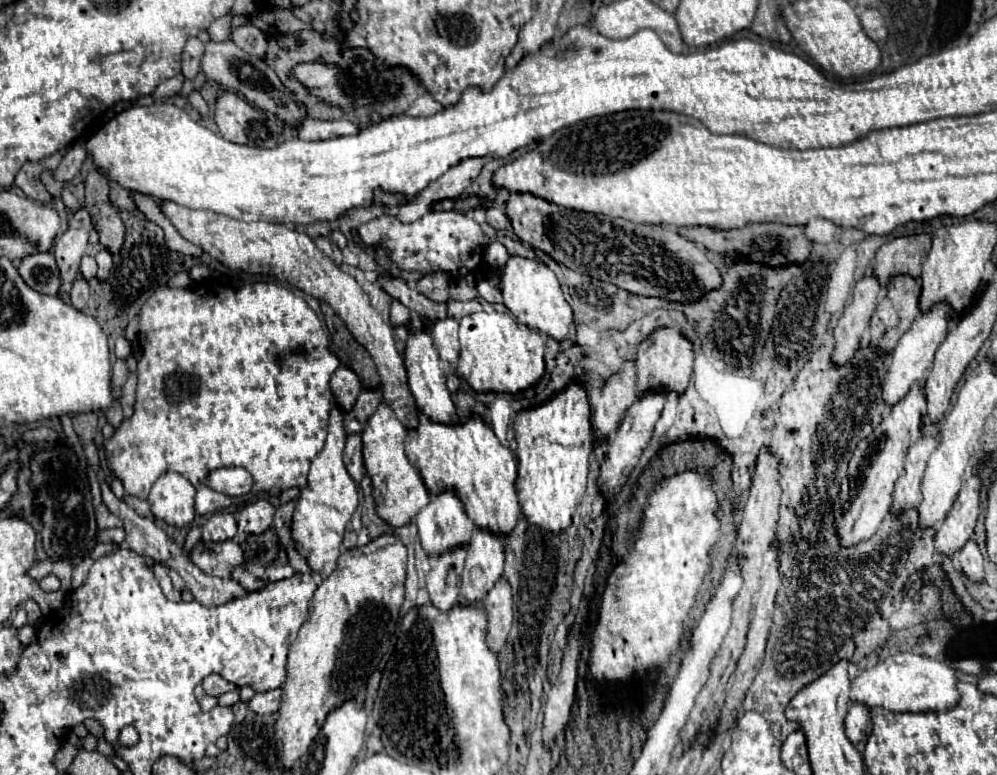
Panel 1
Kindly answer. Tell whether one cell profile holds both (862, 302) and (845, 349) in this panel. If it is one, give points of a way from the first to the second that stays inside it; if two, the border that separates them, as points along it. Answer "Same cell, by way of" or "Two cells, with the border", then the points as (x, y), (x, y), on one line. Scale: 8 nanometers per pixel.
Same cell, by way of (853, 331)

